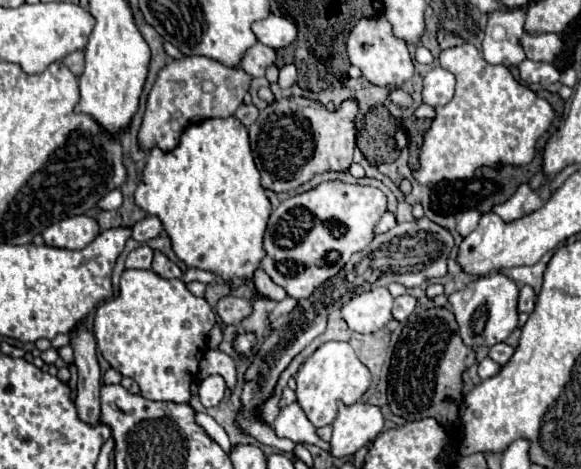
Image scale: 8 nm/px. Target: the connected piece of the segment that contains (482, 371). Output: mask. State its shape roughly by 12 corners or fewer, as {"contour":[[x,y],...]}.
{"contour":[[491,358],[479,364],[481,380],[495,376],[501,366]]}

